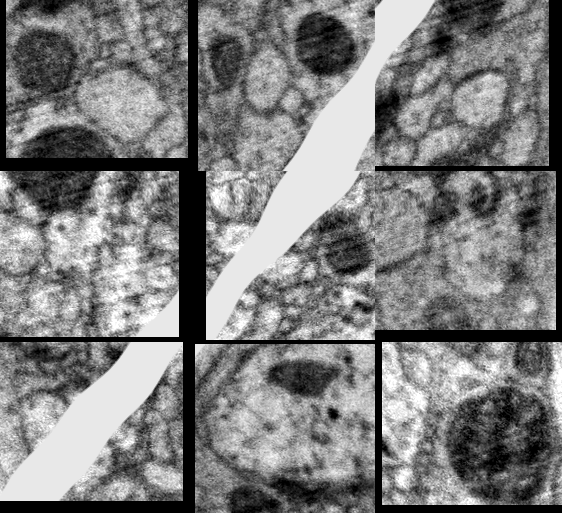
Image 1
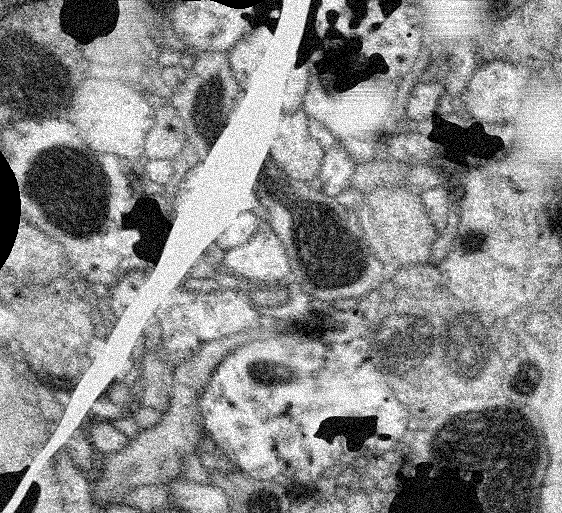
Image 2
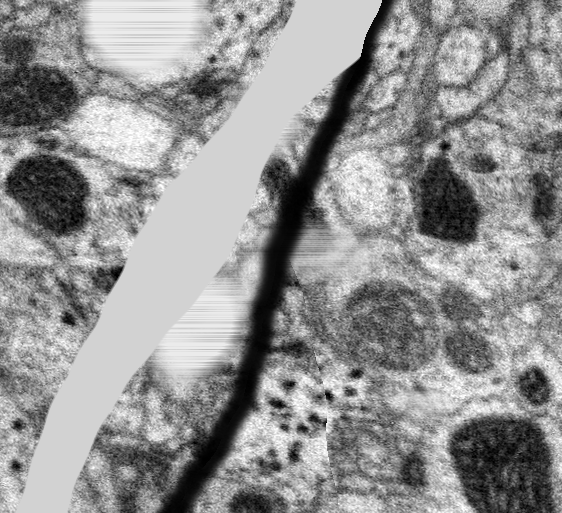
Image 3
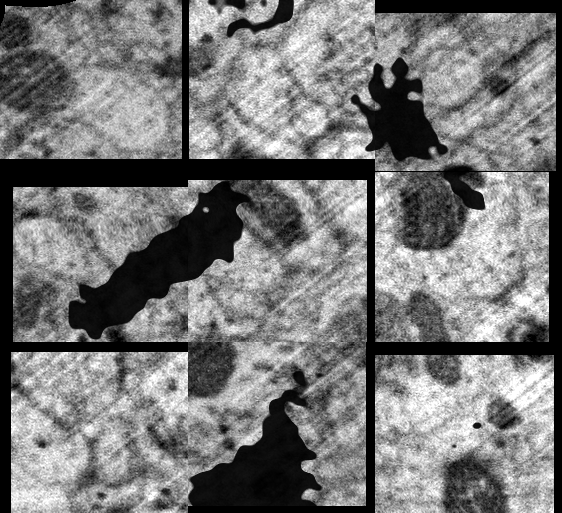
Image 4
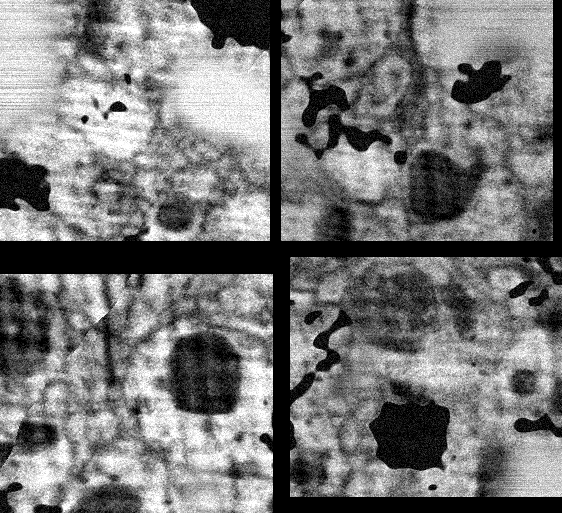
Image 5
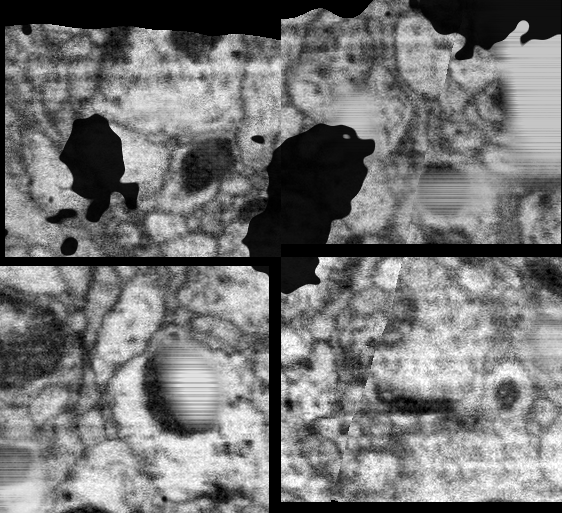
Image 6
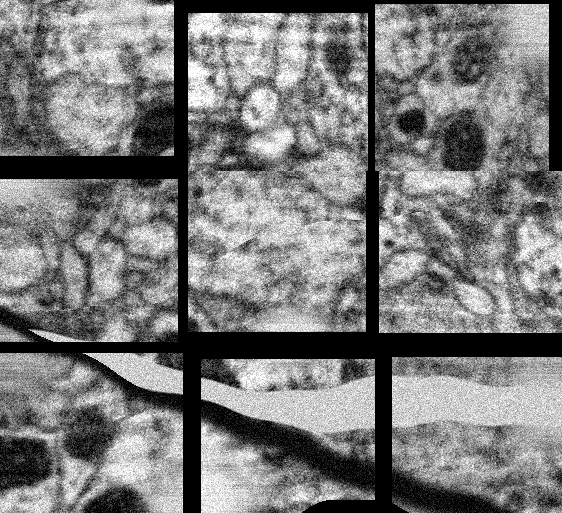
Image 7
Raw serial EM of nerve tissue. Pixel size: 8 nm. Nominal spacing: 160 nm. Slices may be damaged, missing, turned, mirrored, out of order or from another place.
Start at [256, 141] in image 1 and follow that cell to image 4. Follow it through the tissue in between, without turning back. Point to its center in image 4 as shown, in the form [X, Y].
[263, 95]

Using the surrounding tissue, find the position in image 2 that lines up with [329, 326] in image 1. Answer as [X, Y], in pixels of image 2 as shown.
[321, 331]

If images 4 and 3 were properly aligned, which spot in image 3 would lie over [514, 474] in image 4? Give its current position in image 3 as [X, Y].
[549, 462]

